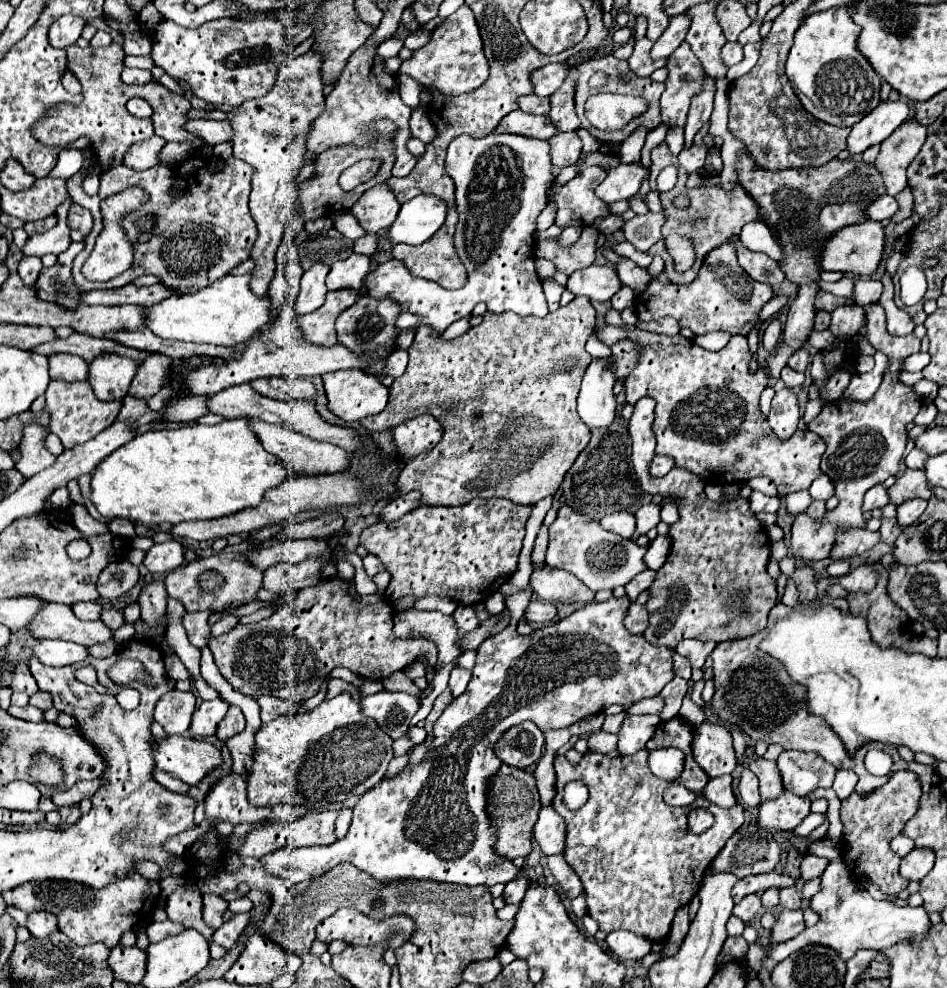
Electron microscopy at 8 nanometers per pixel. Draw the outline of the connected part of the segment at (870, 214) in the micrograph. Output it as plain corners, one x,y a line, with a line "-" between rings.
884,195
884,197
878,197
876,201
872,201
864,215
870,219
870,221
884,221
884,219
890,219
894,213
898,211
898,203
894,197
890,195

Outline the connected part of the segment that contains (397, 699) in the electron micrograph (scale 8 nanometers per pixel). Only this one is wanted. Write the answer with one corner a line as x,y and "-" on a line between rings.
386,689
360,701
362,713
372,717
392,739
406,735
418,707
420,703
416,697
408,693
390,693

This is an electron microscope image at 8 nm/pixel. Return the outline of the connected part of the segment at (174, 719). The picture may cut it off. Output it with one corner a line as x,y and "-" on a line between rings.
174,689
156,703
154,719
164,727
168,735
184,735
194,713
194,703
196,703
194,693

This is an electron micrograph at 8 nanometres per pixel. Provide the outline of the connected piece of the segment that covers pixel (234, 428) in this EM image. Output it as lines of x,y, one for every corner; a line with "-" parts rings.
224,419
216,425
192,423
178,429
146,431
136,435
128,445
122,445
108,455
90,475
90,499
100,515
122,517
144,527
158,527
160,523
200,521
232,515
246,507
256,507
264,491
274,489
286,481
286,469
276,457
264,453
246,419

